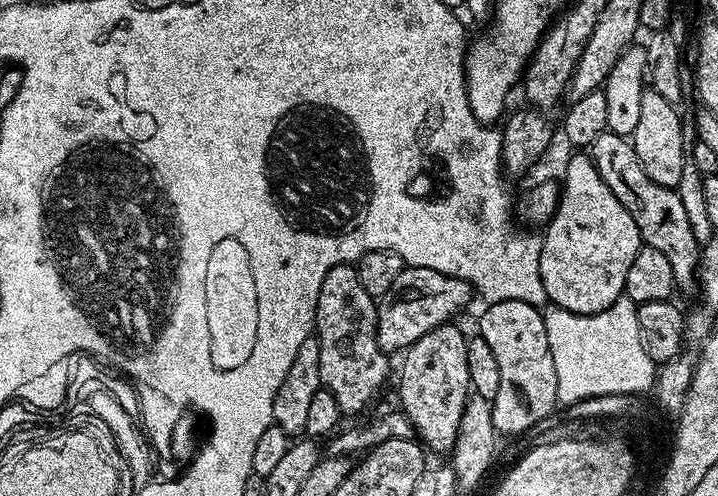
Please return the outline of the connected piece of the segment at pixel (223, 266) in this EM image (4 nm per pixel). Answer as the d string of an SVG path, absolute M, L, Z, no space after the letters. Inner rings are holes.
M235 234L214 238L210 242L206 259L202 261L202 299L204 307L204 329L206 329L206 353L208 365L213 372L220 368L220 360L212 360L210 354L216 350L216 338L220 344L228 344L228 374L235 374L244 364L252 361L256 347L260 344L260 291L258 273L254 270L250 249ZM236 328L236 336L228 336L228 330ZM252 328L252 336L244 336L244 330Z

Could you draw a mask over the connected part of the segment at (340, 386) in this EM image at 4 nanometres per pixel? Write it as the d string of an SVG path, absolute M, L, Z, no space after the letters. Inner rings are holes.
M339 264L329 270L322 281L322 290L318 290L314 335L318 342L320 382L334 394L344 414L362 411L388 380L390 356L378 346L376 305L377 301L366 294L355 267L350 264Z

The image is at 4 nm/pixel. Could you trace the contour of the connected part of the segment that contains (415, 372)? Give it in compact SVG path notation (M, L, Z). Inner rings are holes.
M449 322L430 330L430 334L422 334L422 338L403 353L398 404L413 423L419 443L429 453L451 453L458 438L462 410L470 395L470 374L466 370L468 342L469 337L464 336L456 322Z

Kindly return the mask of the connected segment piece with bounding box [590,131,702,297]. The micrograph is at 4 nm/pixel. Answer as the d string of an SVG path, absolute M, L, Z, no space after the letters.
M610 131L598 134L590 146L590 155L596 161L602 182L610 186L614 198L618 198L618 202L626 206L630 218L634 218L634 226L638 226L641 241L647 247L659 250L668 259L676 279L676 288L695 297L698 292L702 242L694 238L694 226L690 226L690 218L686 214L686 206L682 206L679 191L658 186L658 182L653 182L646 175L646 169L642 167L642 162L638 162L638 154L634 154L634 146L627 136Z

